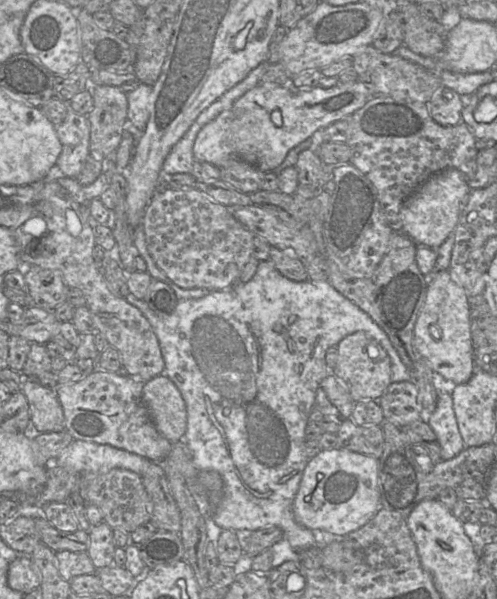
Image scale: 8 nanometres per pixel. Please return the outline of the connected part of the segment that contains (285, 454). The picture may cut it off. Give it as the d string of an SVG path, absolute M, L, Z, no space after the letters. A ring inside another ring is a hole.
M142 223L133 229L133 242L138 249L139 255L147 265L147 272L153 279L157 279L168 284L178 298L178 303L172 314L160 316L153 311L143 299L137 299L129 293L125 299L131 305L138 308L147 318L154 333L156 334L161 353L164 359L164 370L161 373L169 377L179 389L187 408L187 428L184 441L191 453L191 459L199 471L215 471L223 479L224 486L219 503L212 511L209 492L200 482L199 478L186 477L191 494L193 495L200 512L205 517L210 517L210 524L214 530L231 529L233 531L254 531L268 526L277 526L282 529L283 539L287 540L291 547L297 551L317 551L319 545L313 536L312 530L299 524L294 517L293 504L299 487L300 480L309 458L305 452L305 428L311 409L315 406L316 391L321 381L331 372L325 361L325 354L329 347L338 345L345 336L363 331L372 336L385 349L391 360L391 381L402 382L410 381L410 370L401 361L396 349L391 343L386 332L355 303L347 299L338 292L327 280L314 281L307 279L297 282L283 276L274 266L271 260L259 261L257 270L253 277L243 284L233 284L229 288L222 290L208 290L206 288L184 289L174 283L154 262L151 257L147 244Z

